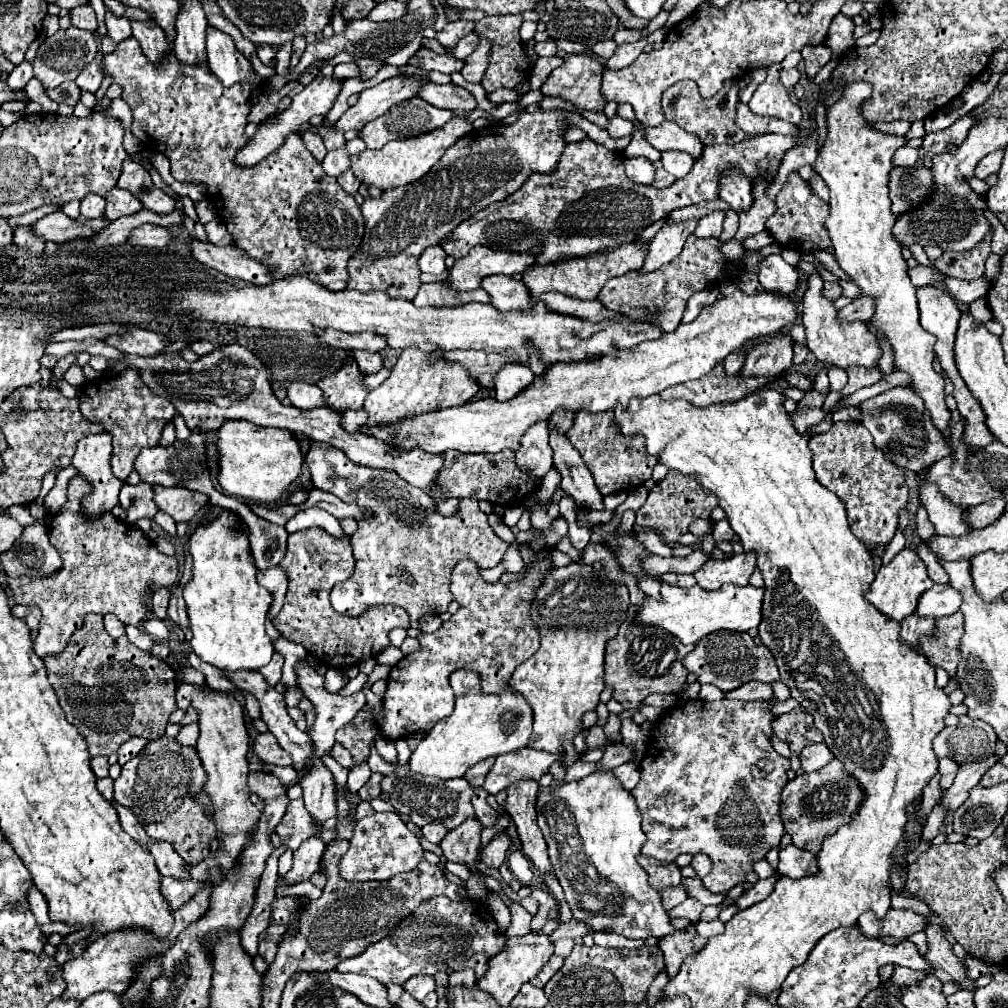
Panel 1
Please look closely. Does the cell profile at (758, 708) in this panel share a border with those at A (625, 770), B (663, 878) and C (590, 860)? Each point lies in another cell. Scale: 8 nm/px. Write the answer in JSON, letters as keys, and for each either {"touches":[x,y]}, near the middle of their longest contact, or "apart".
{"A":{"touches":[639,776]},"B":{"touches":[657,858]},"C":{"touches":[641,821]}}

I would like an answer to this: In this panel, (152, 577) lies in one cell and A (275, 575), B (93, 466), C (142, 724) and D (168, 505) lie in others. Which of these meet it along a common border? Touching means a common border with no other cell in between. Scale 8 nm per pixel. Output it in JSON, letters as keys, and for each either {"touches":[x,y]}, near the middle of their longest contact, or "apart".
{"A":"apart","B":{"touches":[86,496]},"C":{"touches":[72,634]},"D":"apart"}

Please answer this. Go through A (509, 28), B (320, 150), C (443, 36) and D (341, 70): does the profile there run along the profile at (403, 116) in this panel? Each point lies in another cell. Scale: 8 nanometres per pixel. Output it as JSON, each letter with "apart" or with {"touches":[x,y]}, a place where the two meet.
{"A":"apart","B":"apart","C":"apart","D":"apart"}

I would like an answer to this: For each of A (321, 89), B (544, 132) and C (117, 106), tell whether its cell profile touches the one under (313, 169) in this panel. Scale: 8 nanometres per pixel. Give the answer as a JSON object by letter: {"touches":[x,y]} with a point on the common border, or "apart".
{"A":{"touches":[263,158]},"B":{"touches":[357,248]},"C":{"touches":[130,110]}}

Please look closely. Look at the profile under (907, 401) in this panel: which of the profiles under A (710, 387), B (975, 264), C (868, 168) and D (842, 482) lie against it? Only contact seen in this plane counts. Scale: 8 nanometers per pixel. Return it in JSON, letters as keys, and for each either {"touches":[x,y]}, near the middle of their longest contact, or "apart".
{"A":"apart","B":"apart","C":{"touches":[928,413]},"D":{"touches":[876,446]}}

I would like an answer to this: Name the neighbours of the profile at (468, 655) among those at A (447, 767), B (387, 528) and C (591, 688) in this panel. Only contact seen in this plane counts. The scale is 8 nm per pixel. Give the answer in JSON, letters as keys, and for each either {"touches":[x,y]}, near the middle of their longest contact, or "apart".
{"A":{"touches":[444,719]},"B":{"touches":[452,571]},"C":{"touches":[533,623]}}

